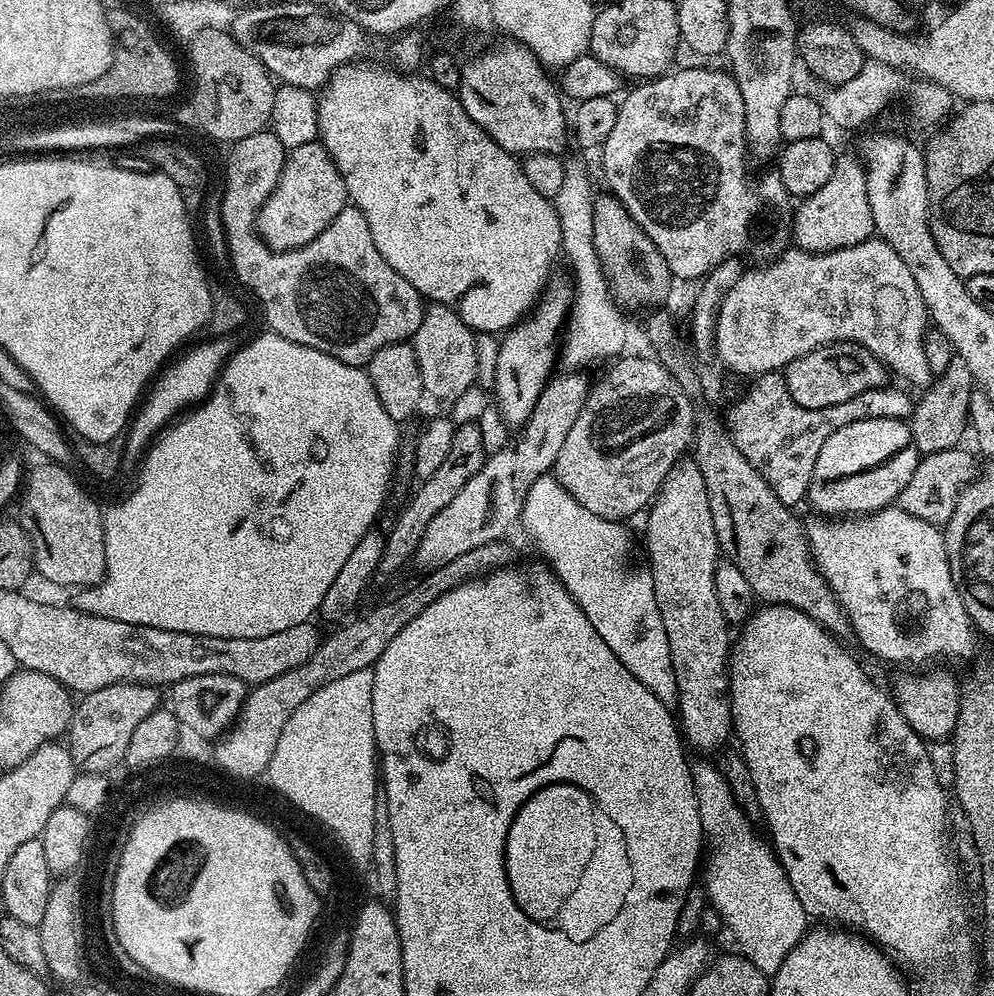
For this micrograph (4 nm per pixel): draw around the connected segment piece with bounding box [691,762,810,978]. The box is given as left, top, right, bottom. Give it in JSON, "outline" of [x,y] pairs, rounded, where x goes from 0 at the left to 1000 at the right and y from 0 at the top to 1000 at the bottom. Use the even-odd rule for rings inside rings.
{"outline":[[[700,767],[695,768],[696,784],[702,801],[702,817],[706,825],[706,833],[710,840],[710,862],[706,867],[706,893],[715,915],[724,919],[725,929],[736,935],[740,943],[743,959],[751,961],[767,979],[777,981],[787,970],[791,958],[803,950],[809,937],[814,935],[815,922],[811,914],[807,914],[807,906],[803,906],[803,898],[799,898],[799,890],[791,882],[789,871],[781,856],[775,850],[774,844],[768,838],[764,839],[759,827],[753,823],[751,817],[745,813],[738,797],[730,785],[730,781],[723,775],[721,768]]]}

